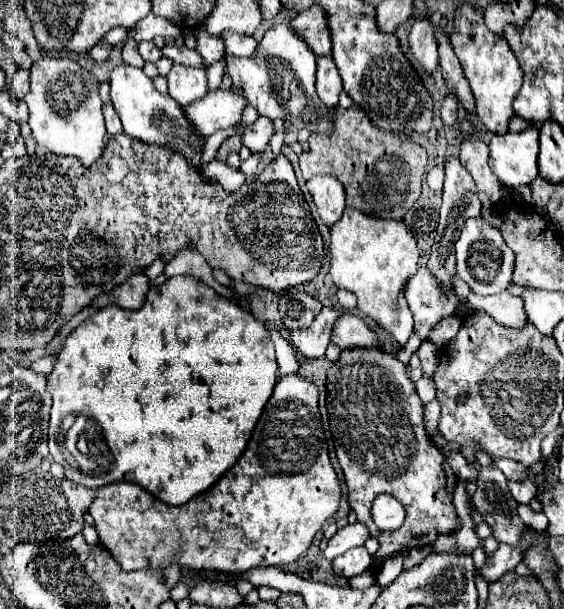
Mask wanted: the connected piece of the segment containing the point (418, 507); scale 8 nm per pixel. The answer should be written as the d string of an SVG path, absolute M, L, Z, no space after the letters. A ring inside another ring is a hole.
M379 347L373 351L349 349L327 371L325 387L329 429L345 475L349 505L357 513L357 521L365 523L371 537L381 543L381 549L375 553L375 567L381 567L393 553L405 551L409 537L433 531L451 533L461 527L453 507L457 477L423 429L423 403L407 377L407 367ZM379 493L393 495L405 507L405 523L395 531L381 531L371 519L371 503Z

